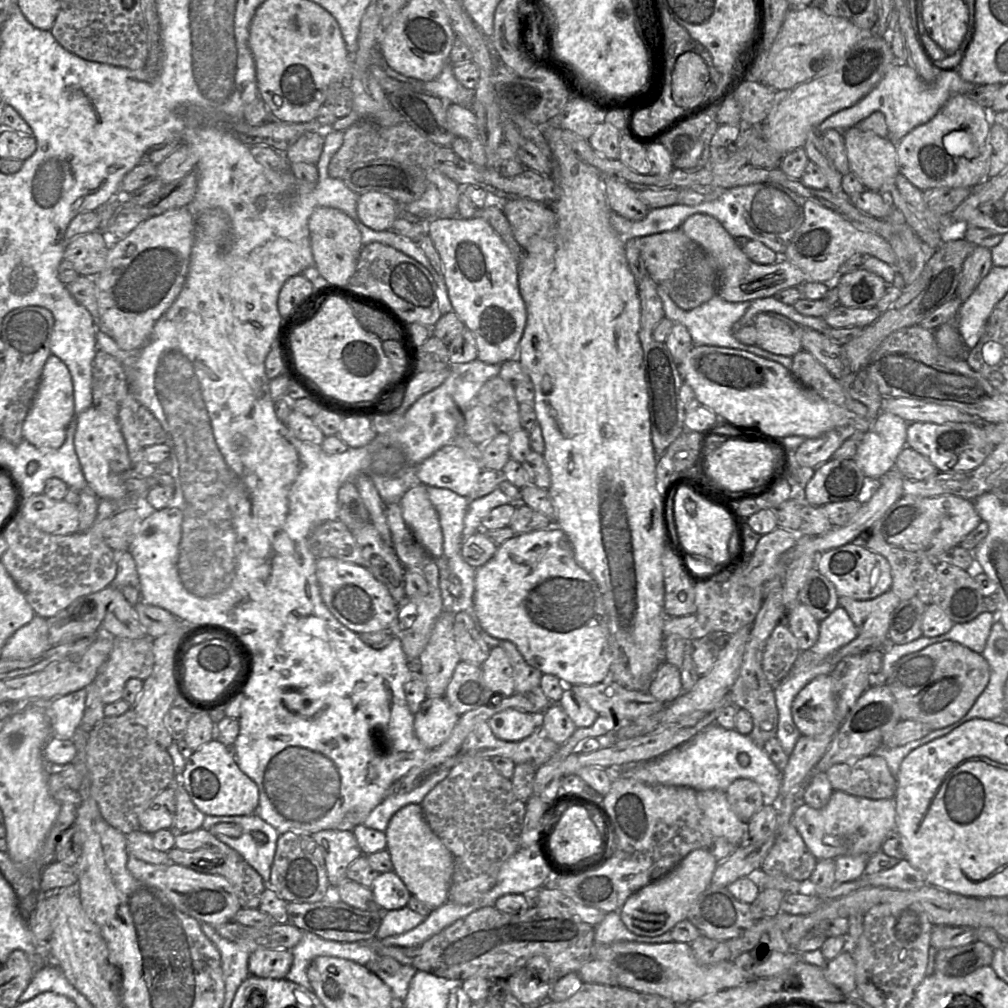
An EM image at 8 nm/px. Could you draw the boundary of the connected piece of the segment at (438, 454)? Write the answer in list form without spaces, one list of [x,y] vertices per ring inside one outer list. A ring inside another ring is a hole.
[[[449,443],[424,460],[417,470],[420,483],[449,489],[468,497],[473,492],[483,467],[464,450]]]

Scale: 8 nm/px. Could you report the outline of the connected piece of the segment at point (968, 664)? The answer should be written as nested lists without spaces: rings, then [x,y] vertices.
[[[943,641],[900,658],[885,684],[896,700],[901,720],[916,720],[937,730],[965,716],[989,679],[990,666],[981,654],[957,642]]]

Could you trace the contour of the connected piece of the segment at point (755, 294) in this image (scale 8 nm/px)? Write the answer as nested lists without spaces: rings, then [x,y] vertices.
[[[693,214],[684,221],[680,229],[714,261],[719,274],[717,295],[727,302],[736,303],[773,297],[781,290],[800,287],[805,283],[804,272],[785,259],[770,265],[753,262],[737,244],[735,238],[711,215]]]

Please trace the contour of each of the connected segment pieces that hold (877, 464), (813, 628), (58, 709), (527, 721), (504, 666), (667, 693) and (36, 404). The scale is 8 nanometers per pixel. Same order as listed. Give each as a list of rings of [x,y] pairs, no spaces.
[[[881,411],[871,424],[870,429],[858,442],[854,461],[867,478],[881,479],[895,467],[895,462],[906,446],[908,423],[890,412]]]
[[[799,604],[787,612],[785,621],[797,639],[800,651],[809,650],[819,637],[819,622],[804,604]]]
[[[87,689],[59,696],[49,703],[47,711],[52,728],[52,736],[74,739],[85,712]]]
[[[506,709],[487,720],[492,733],[504,741],[520,741],[539,726],[539,716],[515,709]]]
[[[502,647],[491,649],[481,669],[485,684],[495,696],[511,696],[515,693],[513,669]]]
[[[667,662],[662,663],[647,692],[665,705],[672,703],[683,693],[680,669]]]
[[[50,354],[47,358],[35,397],[24,419],[23,438],[38,448],[59,448],[65,441],[67,427],[74,414],[74,390],[65,363]]]

